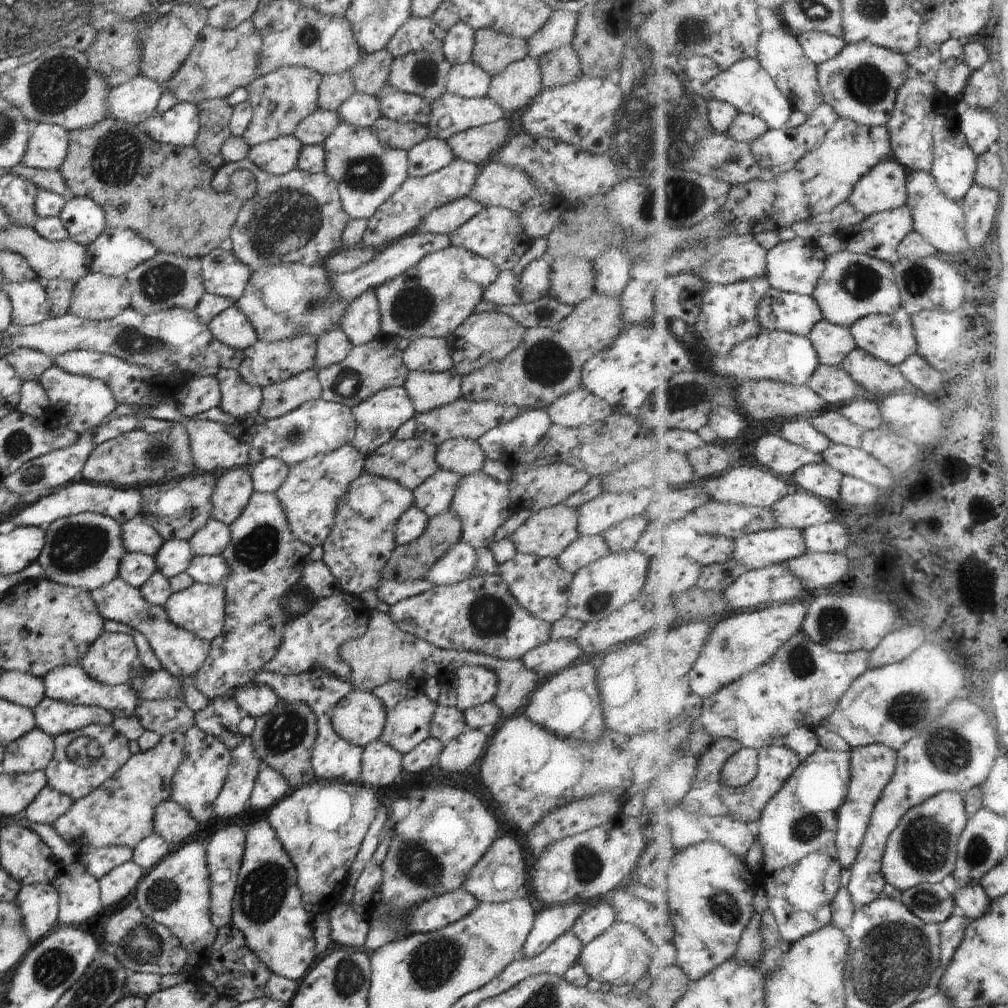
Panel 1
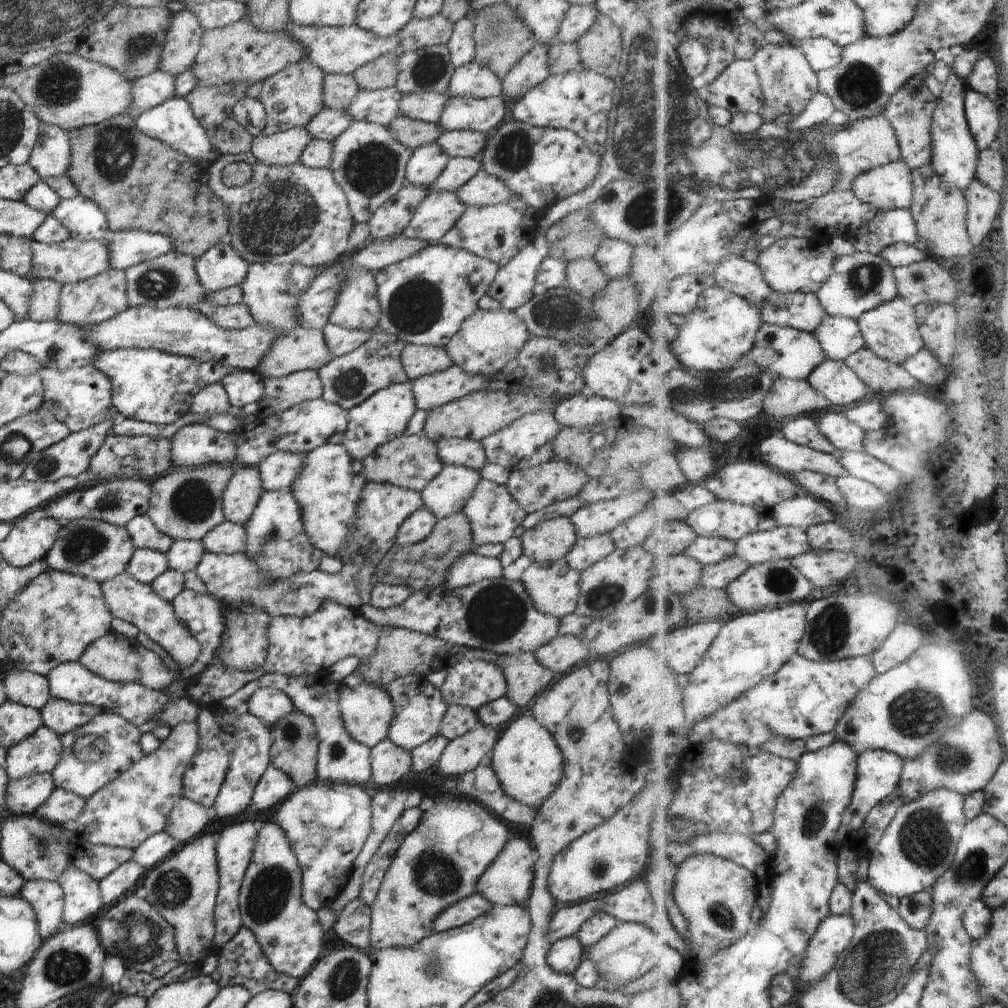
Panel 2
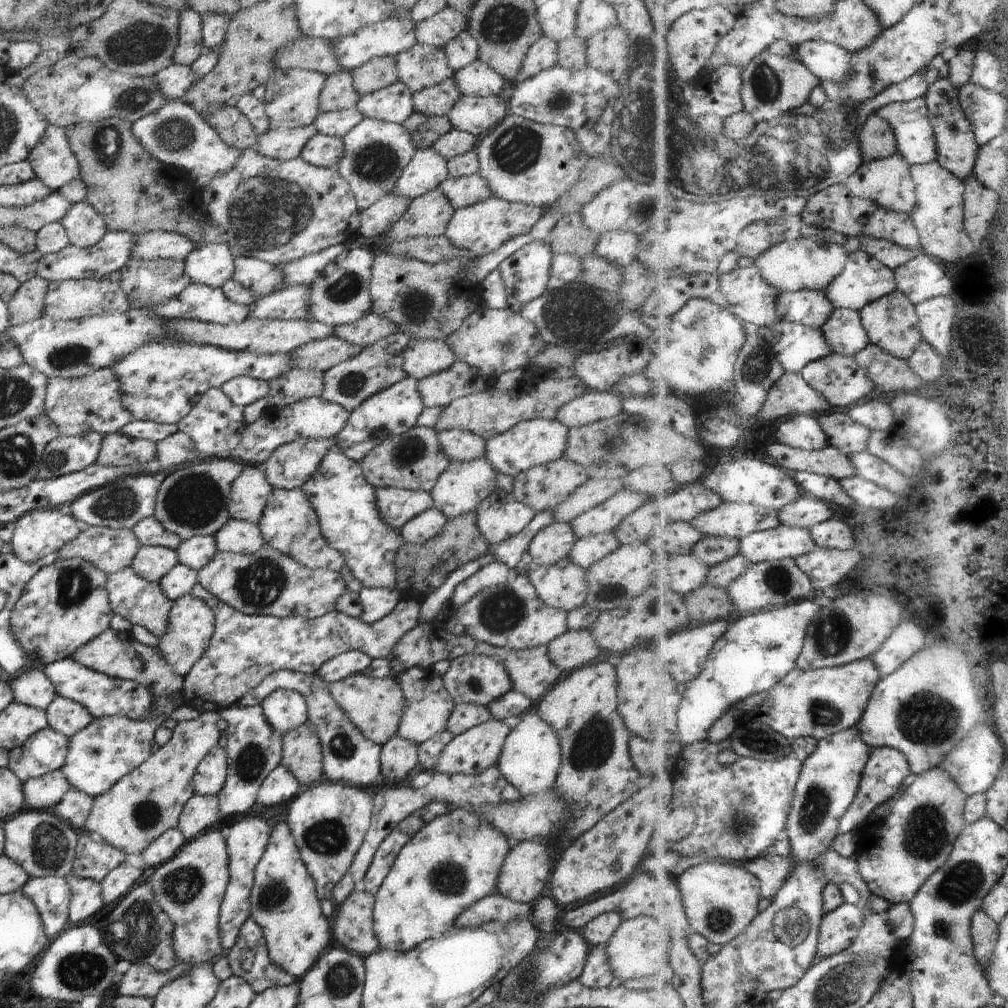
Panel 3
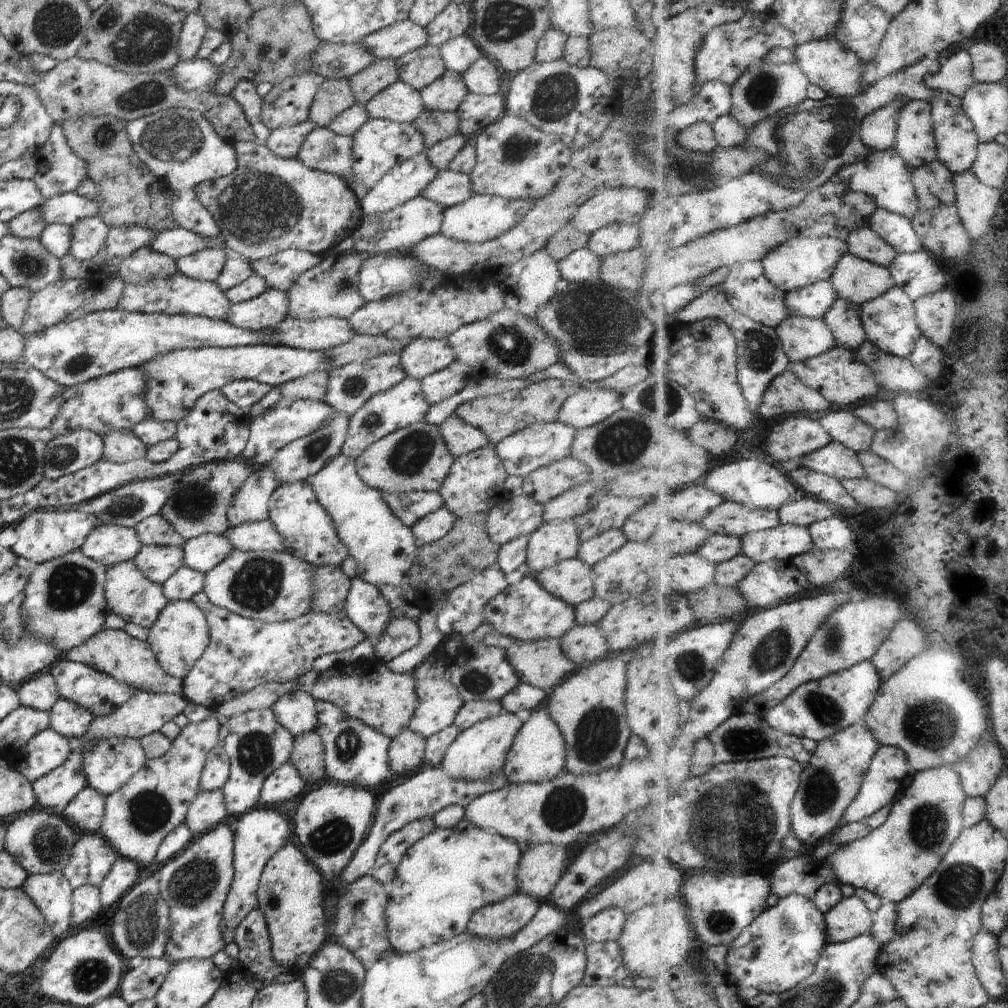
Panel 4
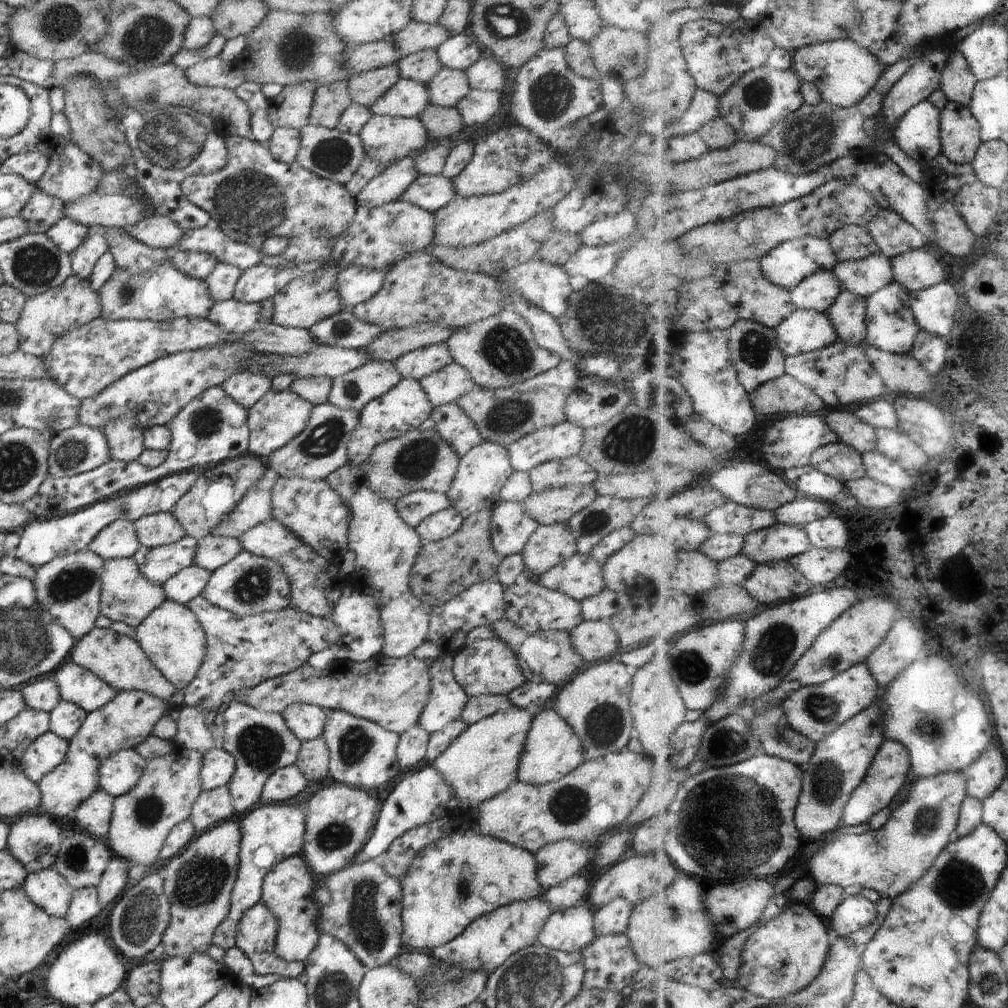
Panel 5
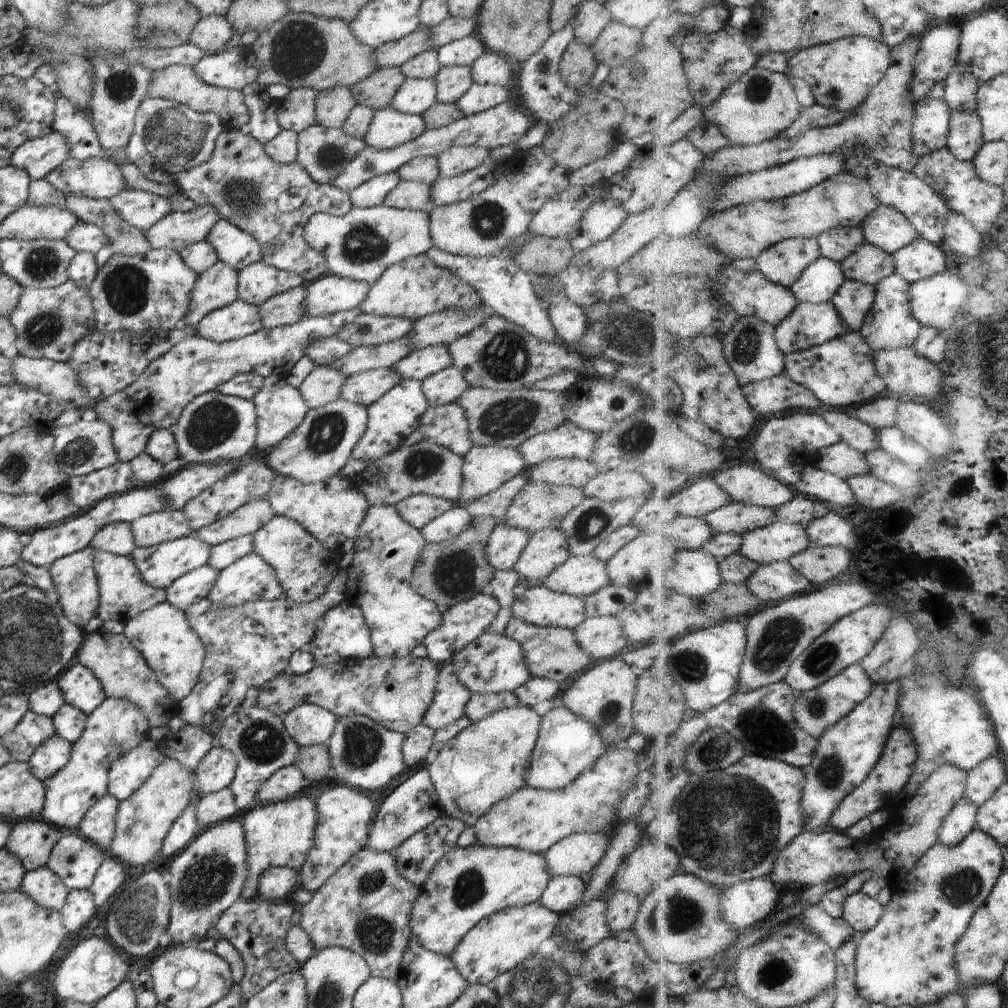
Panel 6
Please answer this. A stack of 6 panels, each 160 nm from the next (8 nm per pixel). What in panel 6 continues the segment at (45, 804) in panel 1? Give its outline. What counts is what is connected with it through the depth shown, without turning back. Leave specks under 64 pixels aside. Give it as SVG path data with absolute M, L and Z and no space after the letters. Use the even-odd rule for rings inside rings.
M106 793L92 805L77 826L85 839L106 852L114 838L118 803L119 800Z

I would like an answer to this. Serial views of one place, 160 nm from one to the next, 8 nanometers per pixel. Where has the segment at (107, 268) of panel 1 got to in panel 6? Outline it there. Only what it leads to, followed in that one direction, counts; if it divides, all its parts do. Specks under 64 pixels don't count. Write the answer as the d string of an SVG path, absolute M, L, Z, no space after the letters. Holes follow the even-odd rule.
M227 220L216 221L204 241L214 247L220 261L236 272L263 261L263 248L258 241Z

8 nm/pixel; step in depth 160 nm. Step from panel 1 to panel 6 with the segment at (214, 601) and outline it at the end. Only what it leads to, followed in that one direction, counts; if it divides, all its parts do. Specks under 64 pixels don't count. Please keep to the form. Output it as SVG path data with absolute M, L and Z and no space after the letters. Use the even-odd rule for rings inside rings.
M166 600L125 622L123 635L142 653L149 667L156 673L158 682L176 702L192 692L202 670L206 651L202 641L188 624L184 611Z

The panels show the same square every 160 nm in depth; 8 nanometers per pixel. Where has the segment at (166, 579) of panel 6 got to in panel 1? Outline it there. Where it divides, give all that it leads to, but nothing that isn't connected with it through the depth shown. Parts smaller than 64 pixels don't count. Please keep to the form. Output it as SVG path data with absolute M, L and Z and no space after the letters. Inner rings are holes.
M130 552L121 558L117 574L124 582L140 588L156 570L153 556Z

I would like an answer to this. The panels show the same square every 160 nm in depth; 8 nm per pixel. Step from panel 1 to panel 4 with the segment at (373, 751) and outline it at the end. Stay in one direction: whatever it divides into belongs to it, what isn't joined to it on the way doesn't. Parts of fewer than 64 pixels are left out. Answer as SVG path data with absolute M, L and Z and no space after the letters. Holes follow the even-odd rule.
M405 729L392 738L388 750L390 769L393 774L404 774L416 770L425 758L426 738Z

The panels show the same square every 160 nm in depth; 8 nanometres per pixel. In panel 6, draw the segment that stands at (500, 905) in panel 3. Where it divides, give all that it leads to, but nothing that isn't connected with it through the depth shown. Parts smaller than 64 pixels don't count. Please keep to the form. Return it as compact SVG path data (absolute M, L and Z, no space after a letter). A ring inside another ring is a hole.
M539 901L523 907L505 908L475 924L454 947L449 959L464 980L488 986L499 974L511 971L536 954L538 946L553 936L560 919L561 915L548 910Z

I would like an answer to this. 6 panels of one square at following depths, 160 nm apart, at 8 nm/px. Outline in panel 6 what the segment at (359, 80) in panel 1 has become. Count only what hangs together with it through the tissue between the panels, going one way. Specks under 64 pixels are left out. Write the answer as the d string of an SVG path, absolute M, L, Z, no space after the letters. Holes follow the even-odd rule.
M384 67L355 82L349 89L358 105L377 111L389 106L404 79L400 67Z

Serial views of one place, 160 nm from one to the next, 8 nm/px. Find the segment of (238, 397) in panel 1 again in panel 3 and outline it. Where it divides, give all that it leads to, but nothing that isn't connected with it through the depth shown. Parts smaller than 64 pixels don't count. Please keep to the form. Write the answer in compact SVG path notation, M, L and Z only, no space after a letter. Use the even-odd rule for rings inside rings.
M237 376L226 382L221 390L234 405L246 407L270 394L268 381L254 379L248 376Z

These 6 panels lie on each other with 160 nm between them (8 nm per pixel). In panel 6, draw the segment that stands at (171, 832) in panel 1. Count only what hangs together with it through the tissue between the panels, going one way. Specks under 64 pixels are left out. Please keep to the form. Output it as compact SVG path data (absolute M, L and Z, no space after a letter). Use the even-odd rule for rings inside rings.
M230 787L197 798L196 818L203 828L241 816Z

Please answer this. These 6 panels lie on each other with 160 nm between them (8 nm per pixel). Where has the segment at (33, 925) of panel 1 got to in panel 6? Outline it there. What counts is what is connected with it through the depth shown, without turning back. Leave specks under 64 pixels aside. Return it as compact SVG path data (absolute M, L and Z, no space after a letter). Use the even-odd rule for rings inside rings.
M47 866L25 871L19 889L49 911L59 911L66 904L69 893L62 879Z

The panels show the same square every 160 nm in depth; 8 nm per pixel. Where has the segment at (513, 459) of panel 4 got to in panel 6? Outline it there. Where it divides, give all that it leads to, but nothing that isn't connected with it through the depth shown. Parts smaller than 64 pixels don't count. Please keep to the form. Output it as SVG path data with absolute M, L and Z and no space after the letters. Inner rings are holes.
M566 420L564 424L554 430L538 433L525 440L516 450L522 455L527 468L540 464L542 461L552 459L584 459L589 460L593 453L597 434L576 426L573 422Z

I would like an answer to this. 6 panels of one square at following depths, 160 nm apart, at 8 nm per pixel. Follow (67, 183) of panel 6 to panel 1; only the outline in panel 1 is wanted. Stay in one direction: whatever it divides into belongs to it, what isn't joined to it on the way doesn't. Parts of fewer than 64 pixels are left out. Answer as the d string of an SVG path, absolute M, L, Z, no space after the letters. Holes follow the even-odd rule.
M38 123L31 132L22 164L34 169L59 171L68 154L68 131L60 126Z

